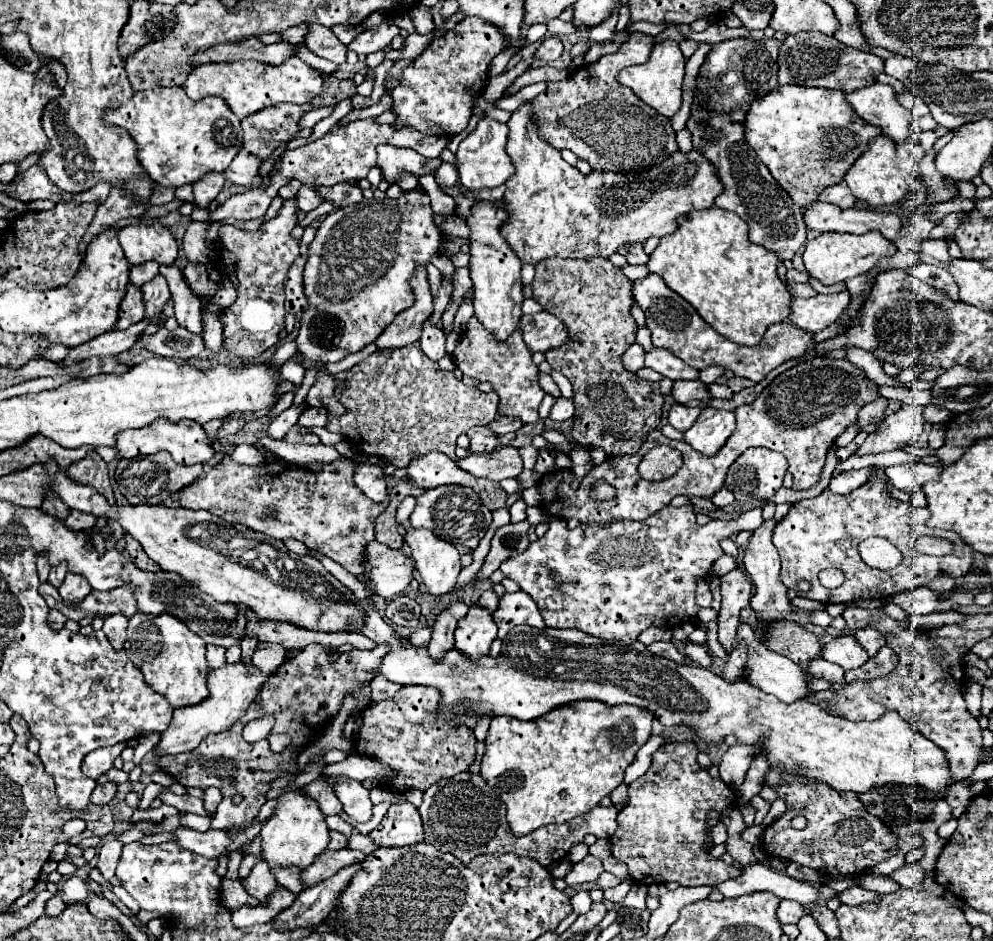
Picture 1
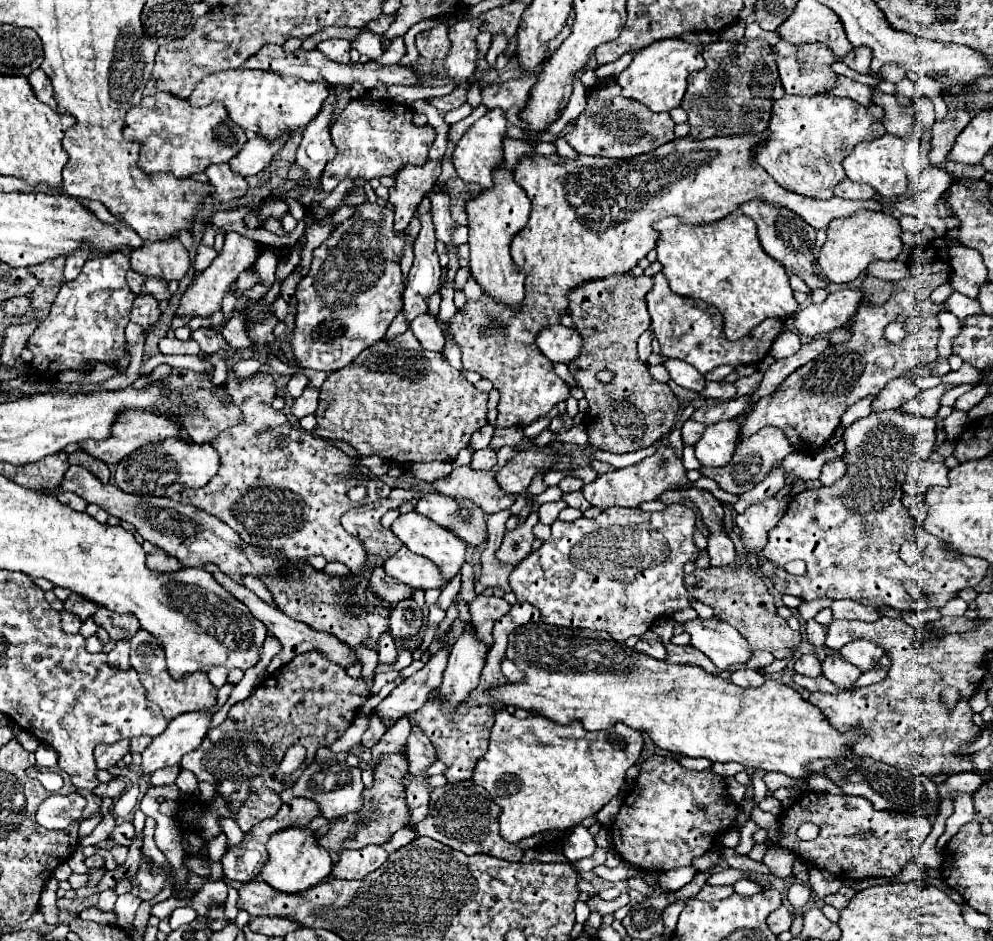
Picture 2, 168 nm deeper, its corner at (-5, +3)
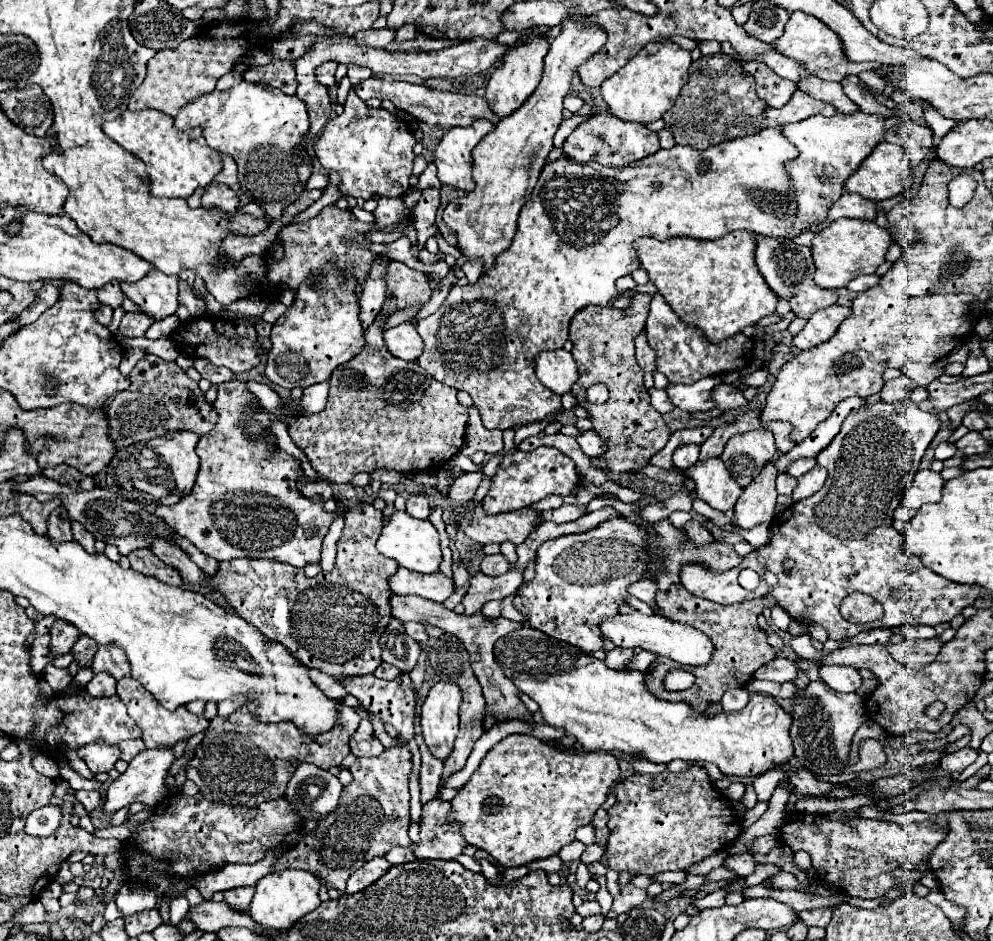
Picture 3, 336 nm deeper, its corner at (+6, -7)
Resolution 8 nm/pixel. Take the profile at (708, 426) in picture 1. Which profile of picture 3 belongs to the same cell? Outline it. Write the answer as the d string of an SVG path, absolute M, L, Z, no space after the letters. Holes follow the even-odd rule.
M706 458L684 470L688 478L696 484L696 494L712 508L726 512L732 510L742 494L736 480L730 478L722 458Z

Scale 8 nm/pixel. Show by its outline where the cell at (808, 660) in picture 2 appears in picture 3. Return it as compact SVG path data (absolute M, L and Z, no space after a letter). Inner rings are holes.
M774 658L764 668L758 668L754 672L756 680L772 680L772 682L792 682L798 676L798 668L788 658Z

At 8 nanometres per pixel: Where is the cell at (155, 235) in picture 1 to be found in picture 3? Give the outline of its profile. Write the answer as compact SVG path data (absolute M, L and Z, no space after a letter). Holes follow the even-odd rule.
M152 268L138 282L122 282L120 288L154 320L162 320L178 308L178 276L166 276L158 268Z

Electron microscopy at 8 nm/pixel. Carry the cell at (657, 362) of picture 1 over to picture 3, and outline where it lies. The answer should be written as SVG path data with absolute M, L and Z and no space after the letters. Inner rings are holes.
M710 376L710 378L702 378L694 384L668 384L666 392L672 400L674 406L686 410L686 412L700 412L700 410L710 410L714 408L712 400L710 400L710 390L720 384L718 376Z

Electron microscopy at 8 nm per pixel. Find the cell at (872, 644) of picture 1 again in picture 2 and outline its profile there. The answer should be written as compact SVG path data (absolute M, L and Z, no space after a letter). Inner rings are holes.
M859 638L859 640L853 640L853 642L849 642L847 646L843 646L843 648L839 650L839 654L841 654L847 662L851 662L853 666L857 666L861 672L867 672L867 670L871 670L871 668L881 660L881 656L883 656L885 652L883 652L881 646L877 646L877 644L869 642L869 640Z

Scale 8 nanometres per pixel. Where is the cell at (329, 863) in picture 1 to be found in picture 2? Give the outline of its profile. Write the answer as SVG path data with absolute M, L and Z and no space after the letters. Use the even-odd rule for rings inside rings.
M365 846L361 850L343 850L339 854L339 862L333 868L335 878L345 880L361 880L373 870L377 870L385 860L387 852L381 846Z

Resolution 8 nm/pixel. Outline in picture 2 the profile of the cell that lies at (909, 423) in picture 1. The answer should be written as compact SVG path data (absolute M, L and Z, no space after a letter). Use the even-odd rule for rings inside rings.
M939 384L939 386L931 388L931 390L919 392L917 398L913 398L913 400L911 400L909 404L905 404L901 410L903 410L903 412L909 412L909 414L921 414L921 416L931 418L931 416L935 416L937 410L941 408L941 396L943 396L947 390L951 390L951 388L955 388L955 386L953 386L953 384Z

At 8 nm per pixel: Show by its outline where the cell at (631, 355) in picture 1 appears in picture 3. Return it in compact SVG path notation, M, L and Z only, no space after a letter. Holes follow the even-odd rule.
M638 334L638 336L636 336L636 362L638 362L638 366L640 366L644 372L654 372L654 370L656 370L654 358L656 358L656 356L654 356L652 348L648 346L646 336L644 336L644 334Z

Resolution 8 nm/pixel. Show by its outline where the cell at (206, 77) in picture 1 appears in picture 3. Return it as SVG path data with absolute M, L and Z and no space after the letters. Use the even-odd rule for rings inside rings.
M240 82L238 86L228 88L226 92L214 90L204 96L198 96L196 100L184 104L176 116L176 128L178 130L188 130L200 126L204 128L204 138L210 148L216 148L222 154L230 154L238 162L238 178L240 178L240 188L258 204L264 206L266 214L270 218L280 218L282 210L292 204L298 194L302 192L306 180L312 174L312 160L306 154L306 164L300 160L300 156L294 154L294 148L302 144L304 132L308 132L308 110L304 102L296 96L288 96L278 88L266 88L262 84L250 84L250 82Z

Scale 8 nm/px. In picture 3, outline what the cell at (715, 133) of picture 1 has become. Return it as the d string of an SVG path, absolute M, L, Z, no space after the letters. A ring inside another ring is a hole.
M756 234L756 264L758 264L758 270L762 272L766 284L778 296L790 300L790 306L796 312L796 316L810 318L820 308L832 306L838 300L838 296L832 290L822 290L814 284L814 280L812 280L814 262L812 262L810 248L794 244L794 240L790 240L790 238L772 238L772 236Z

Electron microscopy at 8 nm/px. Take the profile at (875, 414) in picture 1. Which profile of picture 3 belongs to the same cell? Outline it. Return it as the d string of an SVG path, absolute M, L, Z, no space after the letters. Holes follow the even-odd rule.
M900 376L896 380L890 380L884 384L880 396L882 396L882 402L888 402L888 404L894 404L894 402L902 402L904 398L908 398L908 394L912 392L912 388L916 388L914 380L910 380L908 376Z

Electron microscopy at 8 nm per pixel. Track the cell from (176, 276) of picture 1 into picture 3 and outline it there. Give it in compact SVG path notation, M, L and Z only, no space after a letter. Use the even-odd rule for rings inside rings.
M196 360L196 364L194 364L194 368L202 374L202 378L206 378L206 380L210 380L214 386L218 386L218 384L224 384L224 382L228 382L228 380L232 380L232 370L228 370L228 368L224 368L224 366L214 366L214 364L208 364L208 360Z

